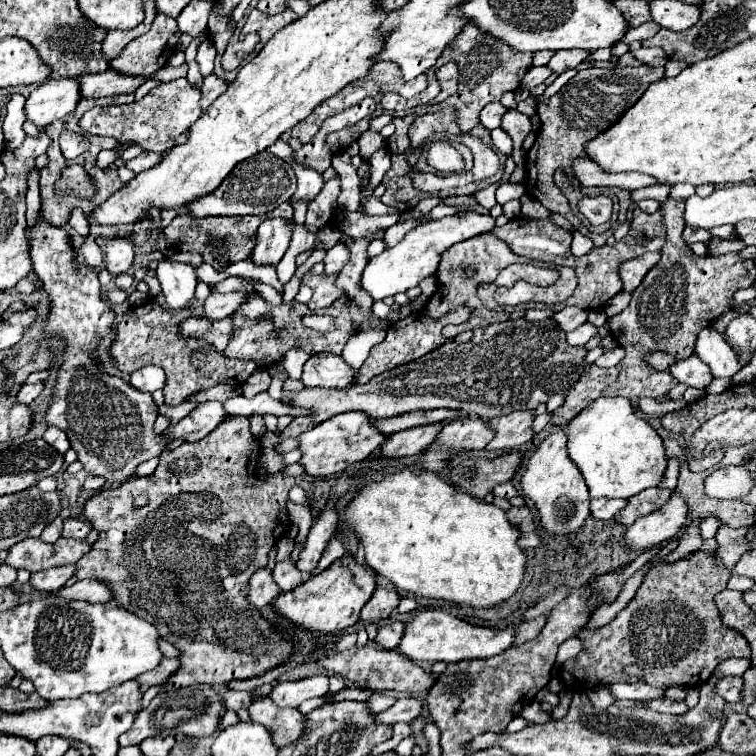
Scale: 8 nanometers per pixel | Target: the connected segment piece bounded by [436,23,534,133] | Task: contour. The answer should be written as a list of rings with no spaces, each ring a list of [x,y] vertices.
[[[466,23],[462,31],[454,37],[454,41],[448,45],[448,49],[440,55],[438,61],[458,61],[460,67],[460,81],[458,91],[438,104],[436,109],[454,107],[456,109],[456,123],[466,133],[472,127],[480,123],[478,115],[490,101],[500,101],[504,91],[518,89],[520,79],[526,75],[526,71],[532,67],[532,53],[518,53],[504,45],[502,41],[496,41],[490,35],[484,35],[478,31],[476,25]]]

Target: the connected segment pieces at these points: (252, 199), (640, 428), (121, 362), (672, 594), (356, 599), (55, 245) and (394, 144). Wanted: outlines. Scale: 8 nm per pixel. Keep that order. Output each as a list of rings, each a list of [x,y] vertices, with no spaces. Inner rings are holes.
[[[262,151],[242,163],[226,177],[226,181],[210,195],[194,201],[188,211],[194,217],[208,217],[208,215],[264,215],[278,207],[280,203],[288,201],[296,191],[296,173],[290,163],[272,155],[270,151]]]
[[[600,397],[564,425],[568,457],[586,479],[592,497],[630,499],[648,487],[658,487],[666,469],[662,439],[656,429],[638,415],[626,397]]]
[[[148,299],[140,307],[132,307],[118,323],[118,335],[112,345],[112,357],[118,365],[118,369],[134,373],[140,367],[146,365],[160,365],[166,371],[166,385],[164,385],[164,397],[166,405],[178,405],[186,401],[188,395],[198,393],[202,389],[214,387],[218,383],[244,383],[240,379],[240,371],[246,367],[246,363],[238,359],[228,359],[216,349],[210,349],[204,341],[194,339],[182,339],[178,335],[178,325],[190,317],[190,311],[184,309],[182,313],[170,313],[170,309],[162,309],[156,301]]]
[[[704,551],[694,553],[688,559],[680,559],[676,563],[656,565],[650,569],[650,573],[644,577],[640,589],[636,591],[634,599],[628,603],[626,609],[622,609],[616,619],[600,629],[582,629],[578,633],[582,641],[582,651],[574,657],[562,663],[562,679],[564,685],[572,691],[588,691],[594,687],[604,687],[618,681],[630,681],[630,677],[622,675],[624,665],[628,663],[640,663],[644,673],[644,683],[652,687],[700,687],[708,681],[714,667],[728,659],[728,657],[750,657],[750,643],[734,629],[728,629],[722,625],[718,607],[714,603],[714,595],[718,595],[722,589],[726,589],[726,583],[730,579],[730,573],[726,573],[726,567],[718,567],[718,561]]]
[[[344,555],[296,589],[280,593],[270,605],[280,617],[296,625],[298,629],[320,635],[338,635],[340,631],[358,623],[360,609],[370,599],[370,593],[374,593],[374,589],[376,573],[366,565],[358,565],[352,555]]]
[[[46,221],[38,223],[32,233],[30,233],[30,257],[34,263],[34,271],[40,277],[40,281],[44,283],[44,291],[50,299],[50,307],[48,307],[48,317],[44,319],[44,333],[46,339],[58,337],[66,343],[64,347],[64,359],[62,365],[58,369],[58,379],[56,385],[52,389],[52,397],[46,409],[46,425],[50,427],[58,427],[68,435],[68,441],[72,445],[72,449],[78,455],[78,461],[84,465],[84,471],[88,471],[90,475],[100,475],[106,479],[106,483],[110,487],[120,485],[126,477],[132,477],[136,467],[154,457],[160,455],[164,451],[164,437],[156,435],[152,431],[152,425],[158,417],[158,405],[154,403],[150,393],[142,393],[138,389],[134,389],[130,383],[126,383],[122,377],[116,375],[108,375],[100,361],[94,357],[94,351],[98,349],[98,341],[102,337],[106,337],[114,325],[116,319],[116,311],[110,309],[108,301],[104,299],[100,281],[98,281],[98,273],[94,269],[90,269],[88,265],[80,265],[80,269],[74,269],[74,249],[70,245],[70,237],[64,229],[60,227],[52,227]]]
[[[414,113],[392,119],[392,123],[396,125],[396,131],[394,131],[394,135],[388,139],[388,151],[390,151],[390,153],[406,153],[406,151],[408,151],[408,147],[410,147],[408,127],[410,127],[410,123],[417,117],[418,114]]]

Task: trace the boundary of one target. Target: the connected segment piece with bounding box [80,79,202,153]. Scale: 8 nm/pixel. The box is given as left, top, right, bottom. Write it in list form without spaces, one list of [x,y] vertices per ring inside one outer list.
[[[176,79],[170,83],[160,83],[140,101],[128,105],[94,107],[82,117],[80,127],[84,129],[84,133],[112,137],[120,145],[138,145],[144,151],[164,153],[172,149],[176,137],[182,135],[202,115],[200,99],[202,99],[202,91],[194,89],[186,79]]]

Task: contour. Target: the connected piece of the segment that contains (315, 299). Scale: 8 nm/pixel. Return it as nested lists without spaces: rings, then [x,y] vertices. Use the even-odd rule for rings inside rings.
[[[306,273],[304,275],[302,283],[308,285],[314,291],[314,295],[312,295],[310,303],[308,303],[308,307],[312,311],[324,309],[324,307],[332,305],[340,295],[344,295],[342,291],[338,291],[338,287],[334,285],[334,281],[336,281],[336,275],[326,275],[326,273],[322,273],[322,275]]]

